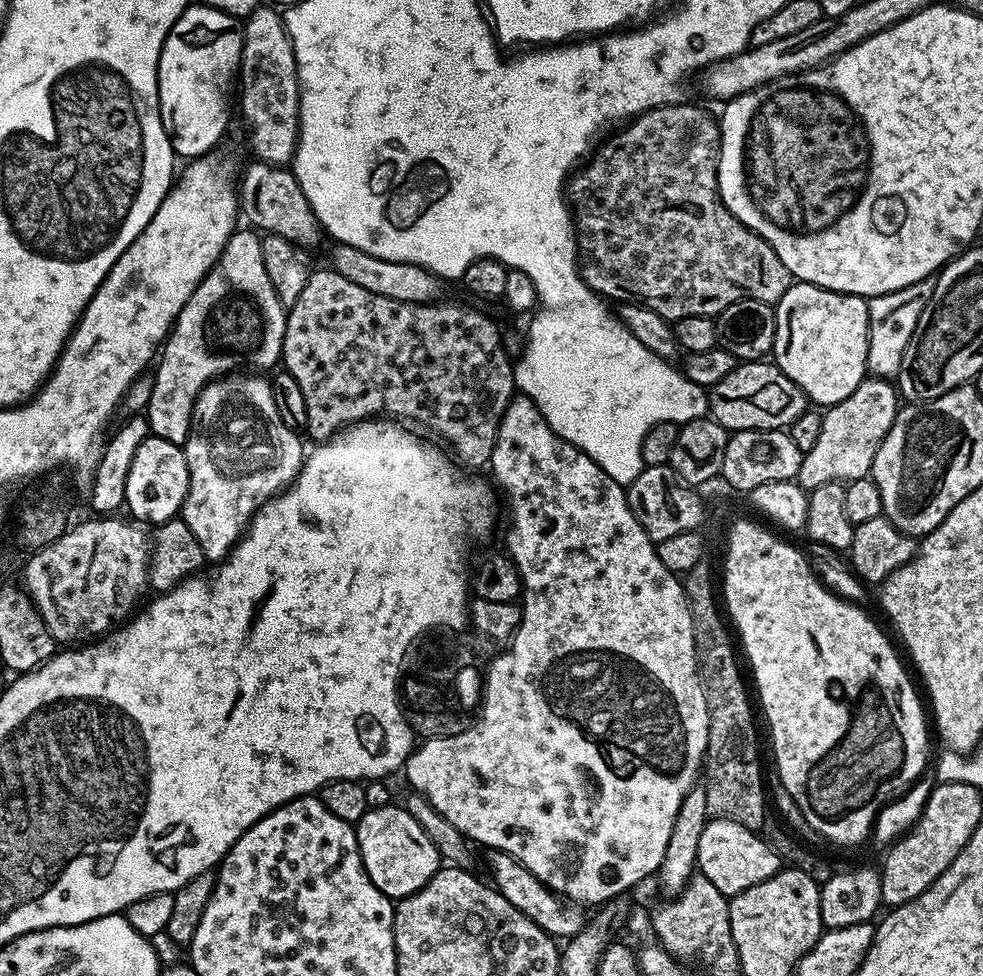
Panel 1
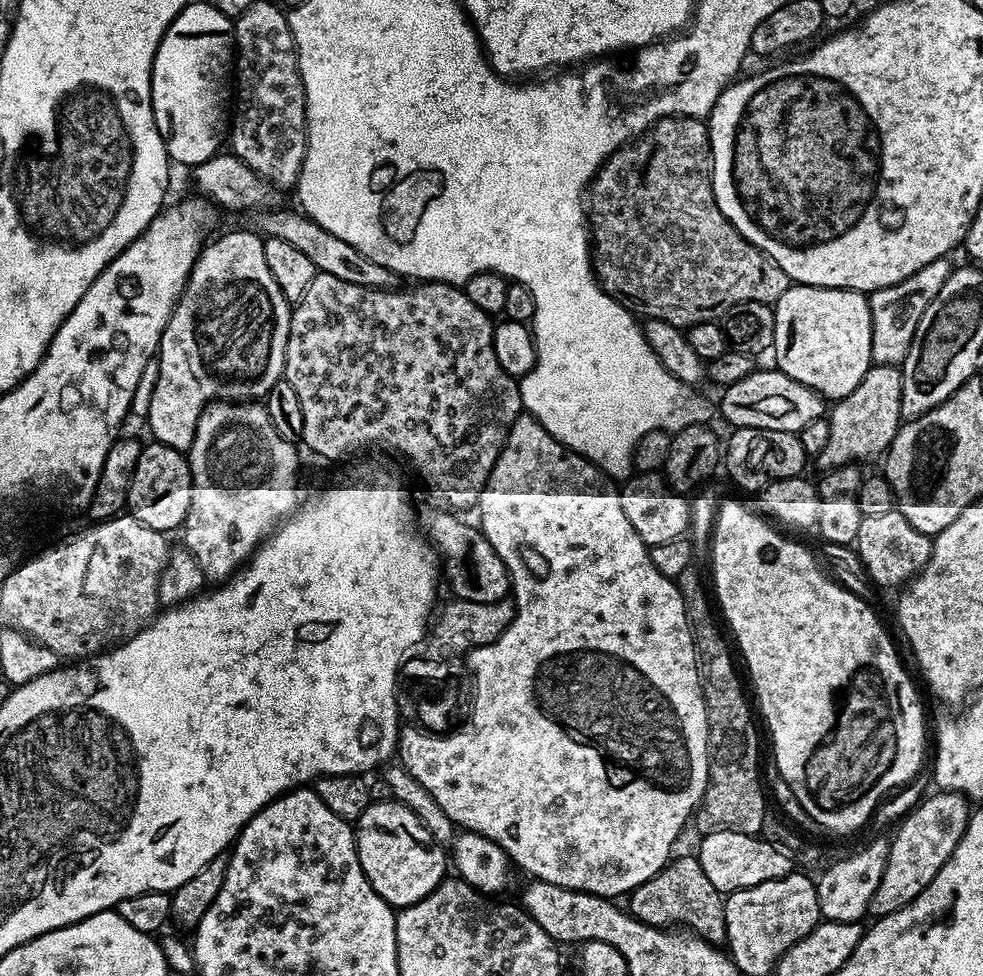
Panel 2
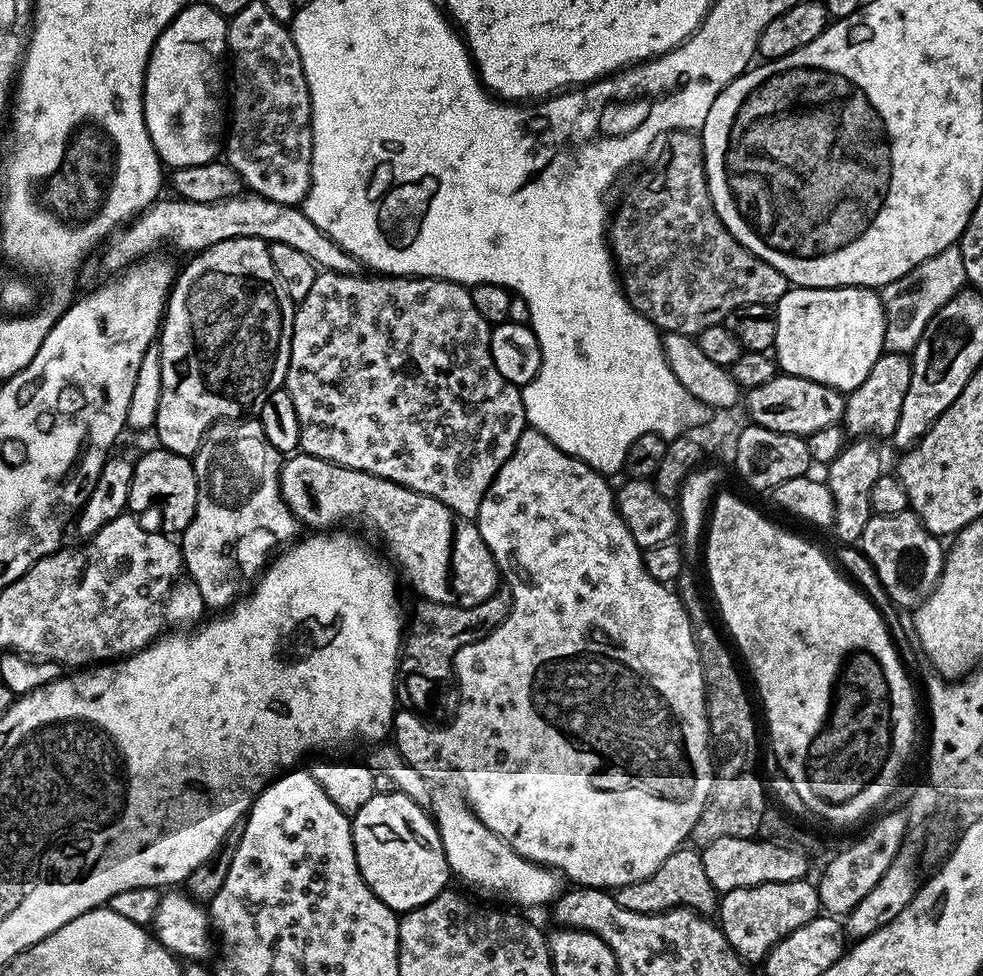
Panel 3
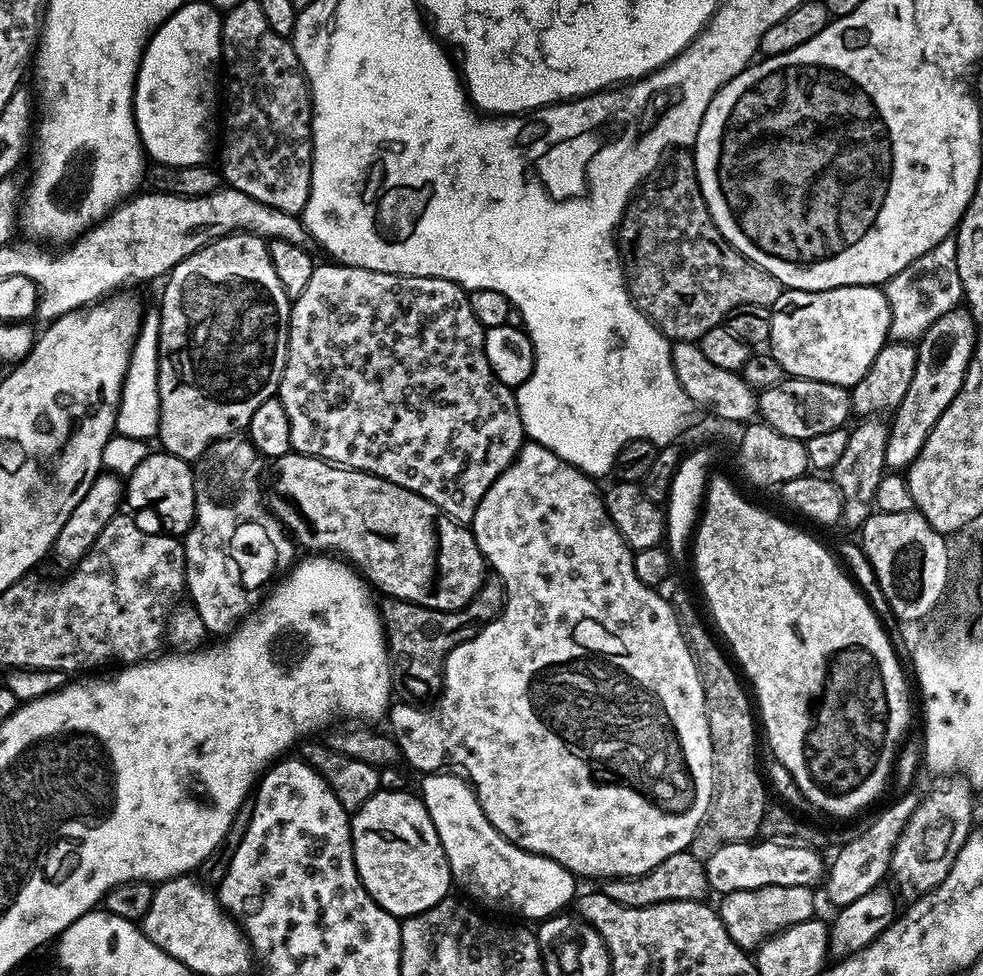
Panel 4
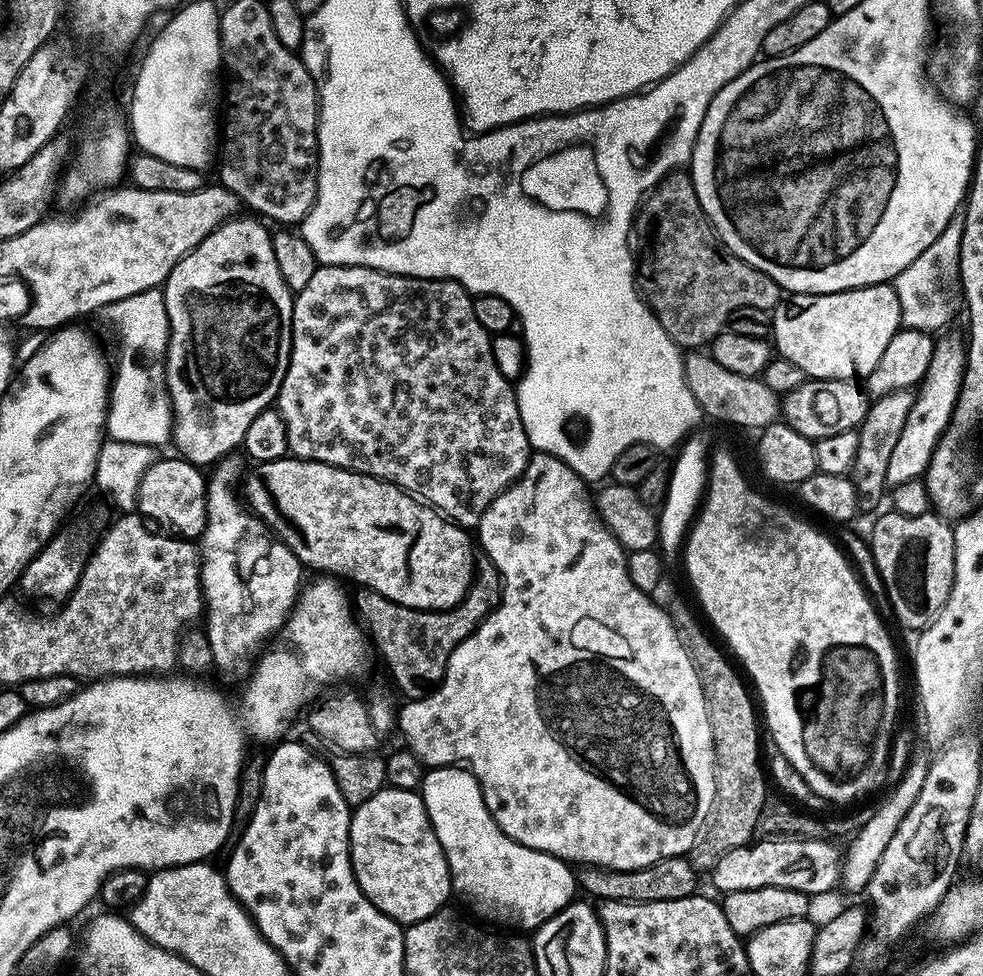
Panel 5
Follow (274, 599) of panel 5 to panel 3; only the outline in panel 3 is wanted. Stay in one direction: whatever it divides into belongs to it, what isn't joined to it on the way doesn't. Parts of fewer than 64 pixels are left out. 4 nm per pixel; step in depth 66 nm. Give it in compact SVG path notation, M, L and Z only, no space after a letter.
M248 419L218 423L204 436L194 457L198 482L196 513L178 540L187 579L197 584L207 607L212 610L227 610L240 597L247 596L254 587L254 581L281 547L280 540L297 535L298 521L280 497L282 453L270 446L259 419Z

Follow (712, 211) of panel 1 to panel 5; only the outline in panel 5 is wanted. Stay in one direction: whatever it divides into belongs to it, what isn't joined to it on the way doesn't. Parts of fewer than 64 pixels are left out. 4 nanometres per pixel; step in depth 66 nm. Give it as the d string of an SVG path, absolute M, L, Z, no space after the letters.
M677 170L665 176L650 195L641 203L634 221L635 239L640 239L638 252L638 287L649 308L674 343L684 350L696 350L711 342L718 333L725 331L729 316L742 306L758 306L769 310L781 303L782 289L762 270L738 258L725 246L716 229L704 213L698 194L687 171Z

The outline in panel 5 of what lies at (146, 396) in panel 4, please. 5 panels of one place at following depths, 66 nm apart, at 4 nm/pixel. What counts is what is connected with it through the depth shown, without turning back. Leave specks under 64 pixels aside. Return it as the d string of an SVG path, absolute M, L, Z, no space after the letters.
M160 288L142 290L125 300L109 304L106 315L116 327L116 360L114 356L114 375L110 380L110 403L106 432L113 440L122 442L146 443L164 446L172 440L172 395L168 392L168 315L164 293Z

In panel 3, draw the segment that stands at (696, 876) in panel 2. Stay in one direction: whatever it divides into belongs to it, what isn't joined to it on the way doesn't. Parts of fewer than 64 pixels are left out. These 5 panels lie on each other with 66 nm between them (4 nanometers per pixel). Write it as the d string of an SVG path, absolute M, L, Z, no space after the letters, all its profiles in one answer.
M692 846L677 848L670 858L666 858L666 862L662 862L662 866L658 866L658 870L654 870L654 874L615 889L614 895L618 906L626 906L635 912L667 912L669 908L690 908L701 914L712 914L718 908L718 893L710 878L706 878L704 857Z

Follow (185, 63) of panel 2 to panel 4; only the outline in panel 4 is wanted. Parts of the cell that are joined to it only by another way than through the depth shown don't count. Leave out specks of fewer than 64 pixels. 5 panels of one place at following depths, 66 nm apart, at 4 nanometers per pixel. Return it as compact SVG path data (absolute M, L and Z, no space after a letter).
M184 3L172 17L164 21L155 32L152 33L152 39L148 42L148 47L144 50L144 56L140 60L140 73L136 76L136 125L140 130L140 140L144 143L144 151L149 157L156 159L155 163L160 166L170 168L181 168L182 166L194 166L203 164L209 158L208 151L212 148L212 135L217 135L218 124L216 128L216 107L220 104L220 96L216 93L216 67L222 64L222 37L224 35L224 25L222 16L217 9L213 8L211 3L192 4Z

